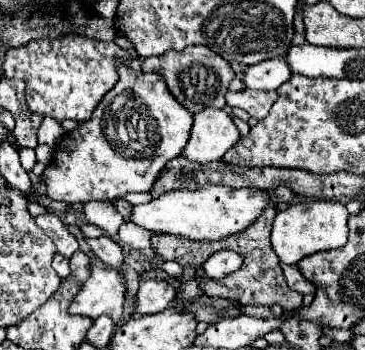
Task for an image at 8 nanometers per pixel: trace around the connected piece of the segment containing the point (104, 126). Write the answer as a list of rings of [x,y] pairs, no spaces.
[[[127,65],[119,67],[119,83],[101,99],[93,117],[89,121],[81,121],[73,131],[63,135],[55,149],[53,159],[43,171],[43,181],[47,185],[47,197],[73,203],[87,203],[93,199],[117,199],[131,191],[151,191],[159,173],[173,157],[181,155],[187,145],[191,133],[193,115],[175,101],[169,93],[165,79],[159,73],[143,73],[133,71]]]

